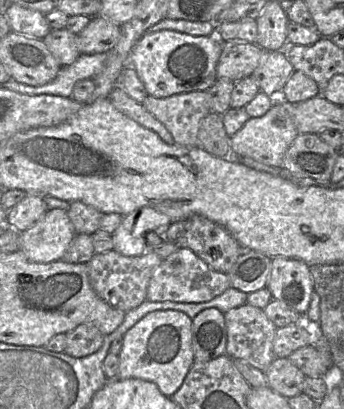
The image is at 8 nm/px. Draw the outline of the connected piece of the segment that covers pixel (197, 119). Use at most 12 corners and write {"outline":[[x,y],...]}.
{"outline":[[207,91],[141,104],[174,143],[199,145],[199,125],[211,112]]}

